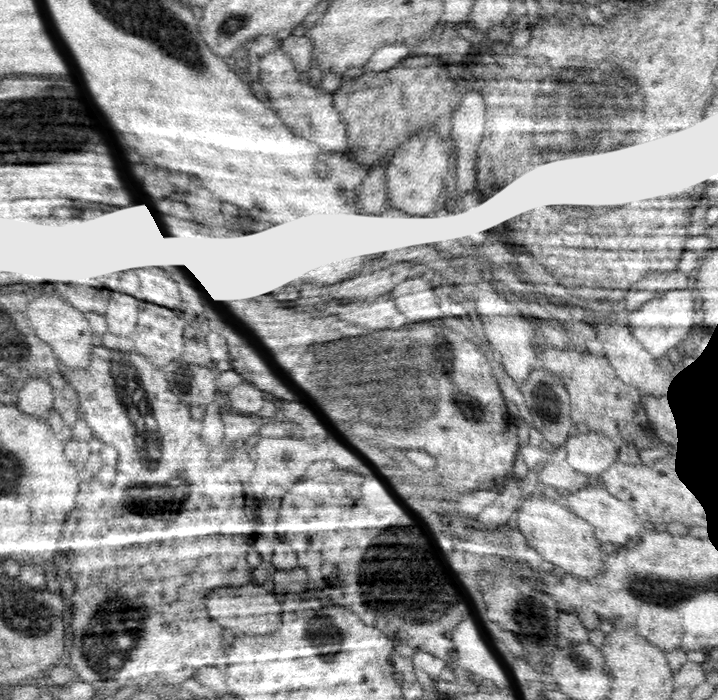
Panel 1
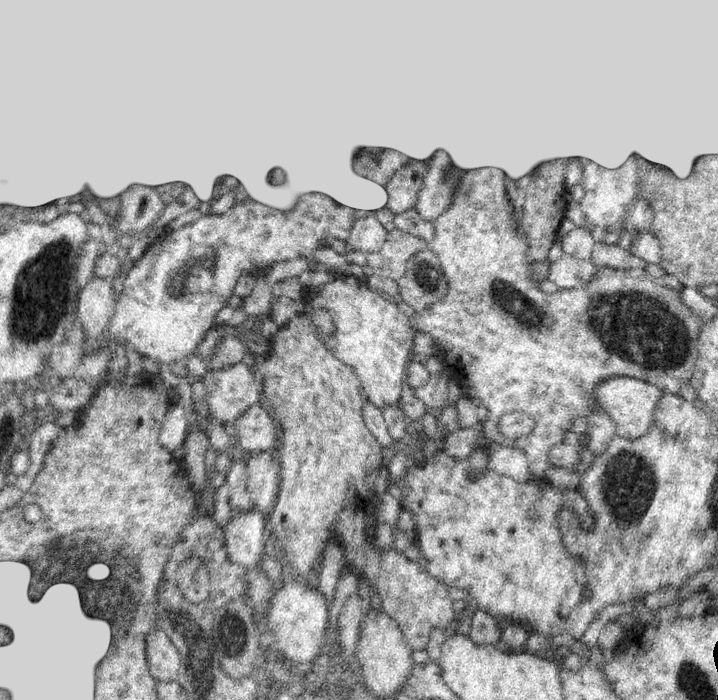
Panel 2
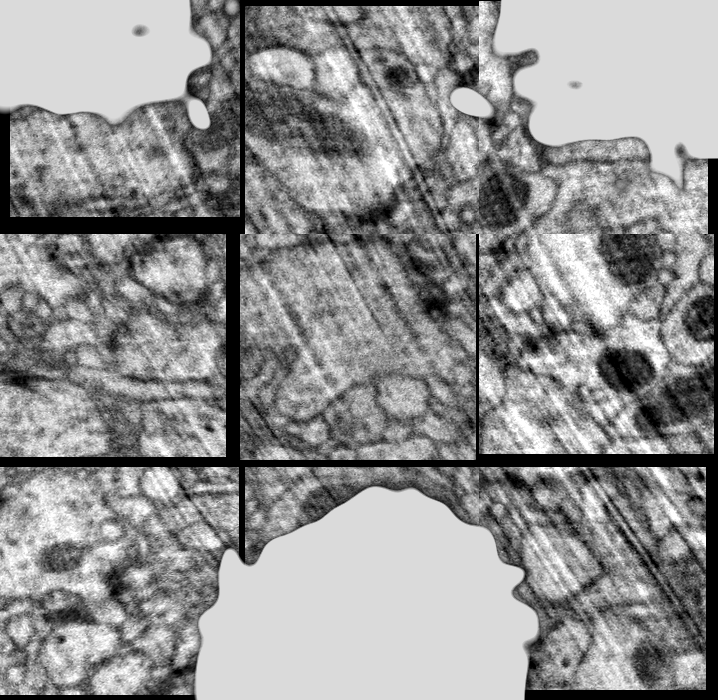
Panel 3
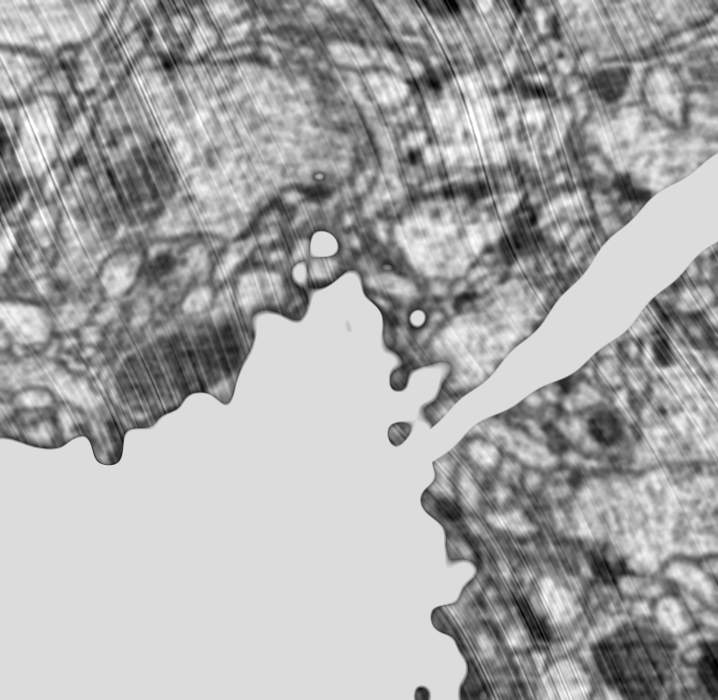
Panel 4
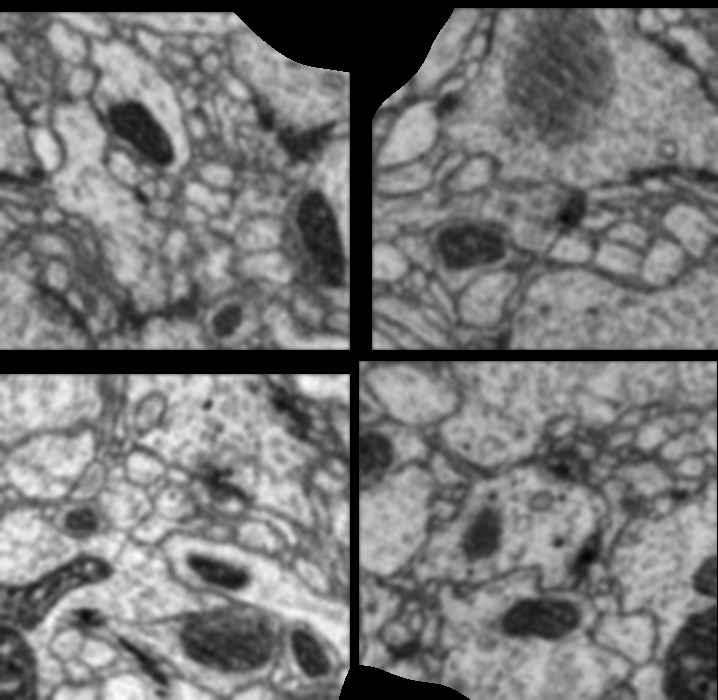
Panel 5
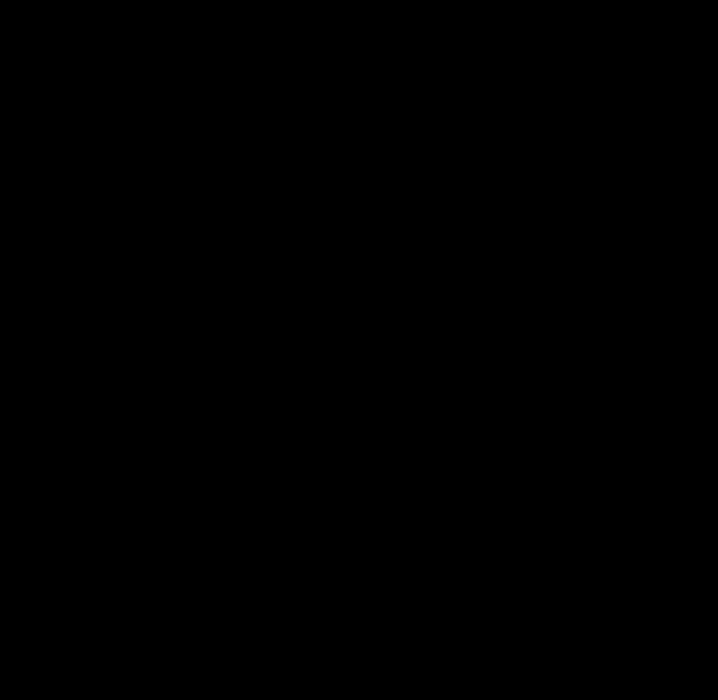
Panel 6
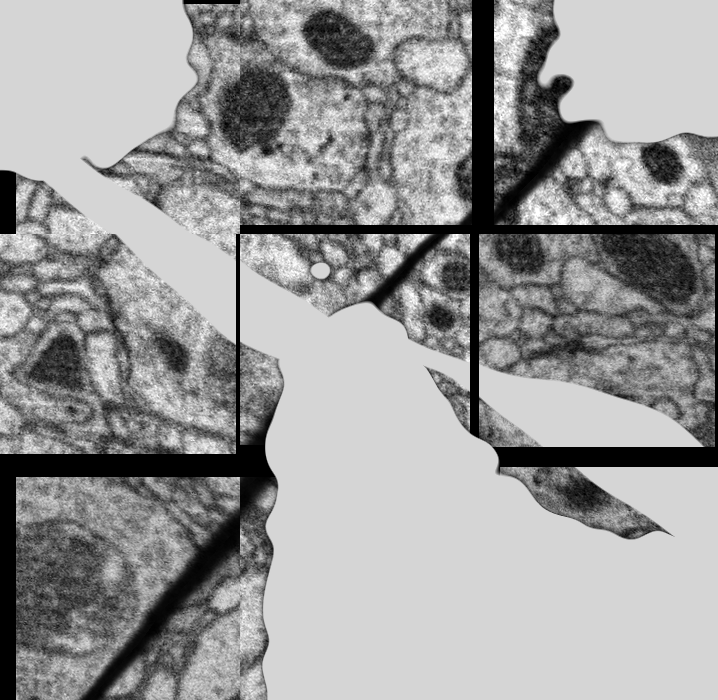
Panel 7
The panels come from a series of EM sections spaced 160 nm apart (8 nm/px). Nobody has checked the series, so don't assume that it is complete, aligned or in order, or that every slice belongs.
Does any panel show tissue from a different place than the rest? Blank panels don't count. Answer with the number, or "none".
none

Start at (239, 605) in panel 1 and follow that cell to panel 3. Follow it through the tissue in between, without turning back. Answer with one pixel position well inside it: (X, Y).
(556, 564)

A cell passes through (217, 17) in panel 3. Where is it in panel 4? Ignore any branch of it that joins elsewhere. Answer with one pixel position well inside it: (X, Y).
(669, 614)

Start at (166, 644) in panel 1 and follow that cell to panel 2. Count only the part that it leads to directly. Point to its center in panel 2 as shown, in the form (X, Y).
(526, 351)

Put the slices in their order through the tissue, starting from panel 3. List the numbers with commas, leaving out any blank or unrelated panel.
3, 4, 2, 5, 7, 1

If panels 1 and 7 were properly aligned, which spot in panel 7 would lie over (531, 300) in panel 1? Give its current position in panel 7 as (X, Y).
(73, 428)

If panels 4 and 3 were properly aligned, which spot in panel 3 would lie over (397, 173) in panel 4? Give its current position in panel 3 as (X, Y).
(132, 571)

